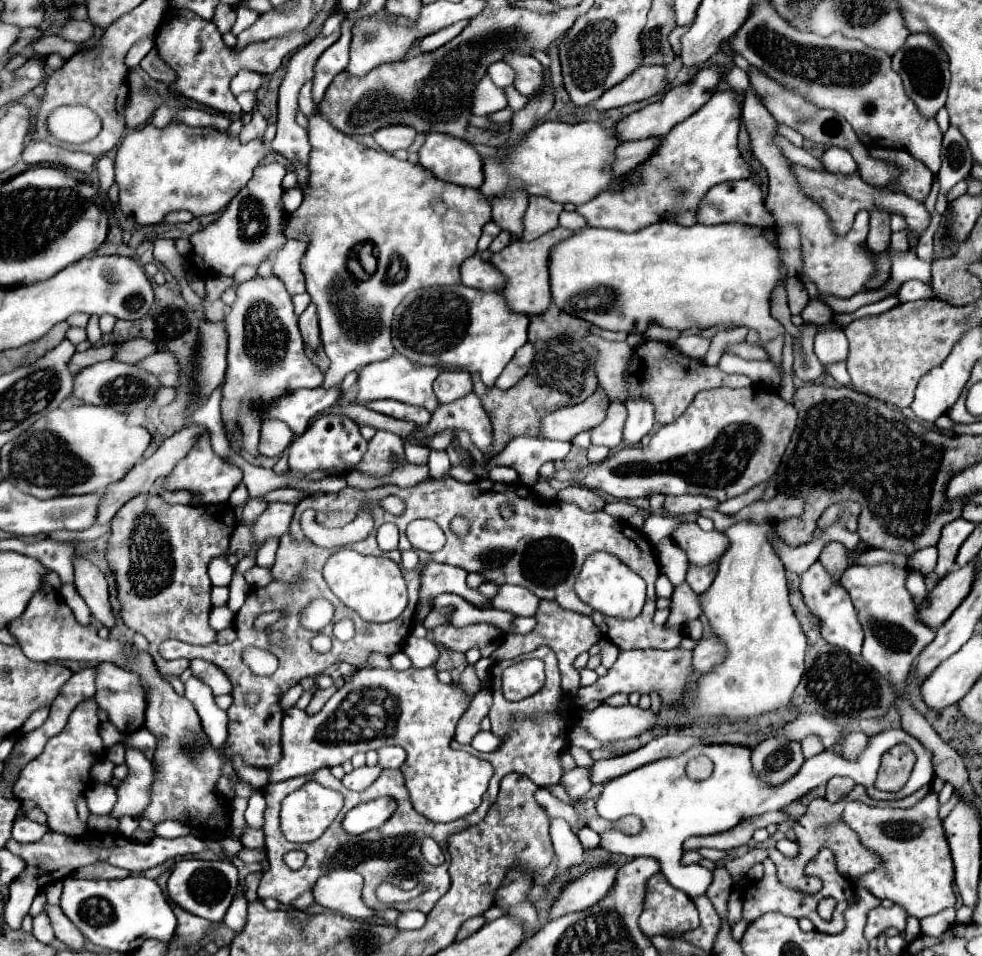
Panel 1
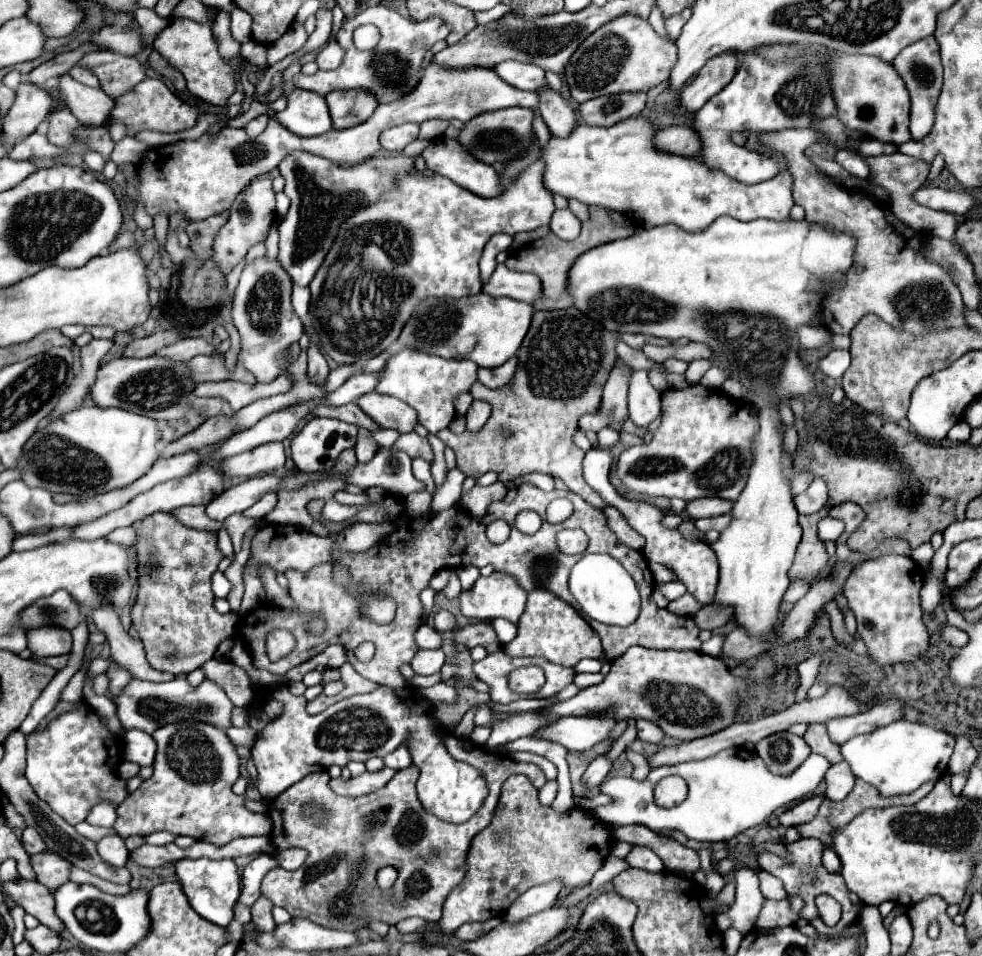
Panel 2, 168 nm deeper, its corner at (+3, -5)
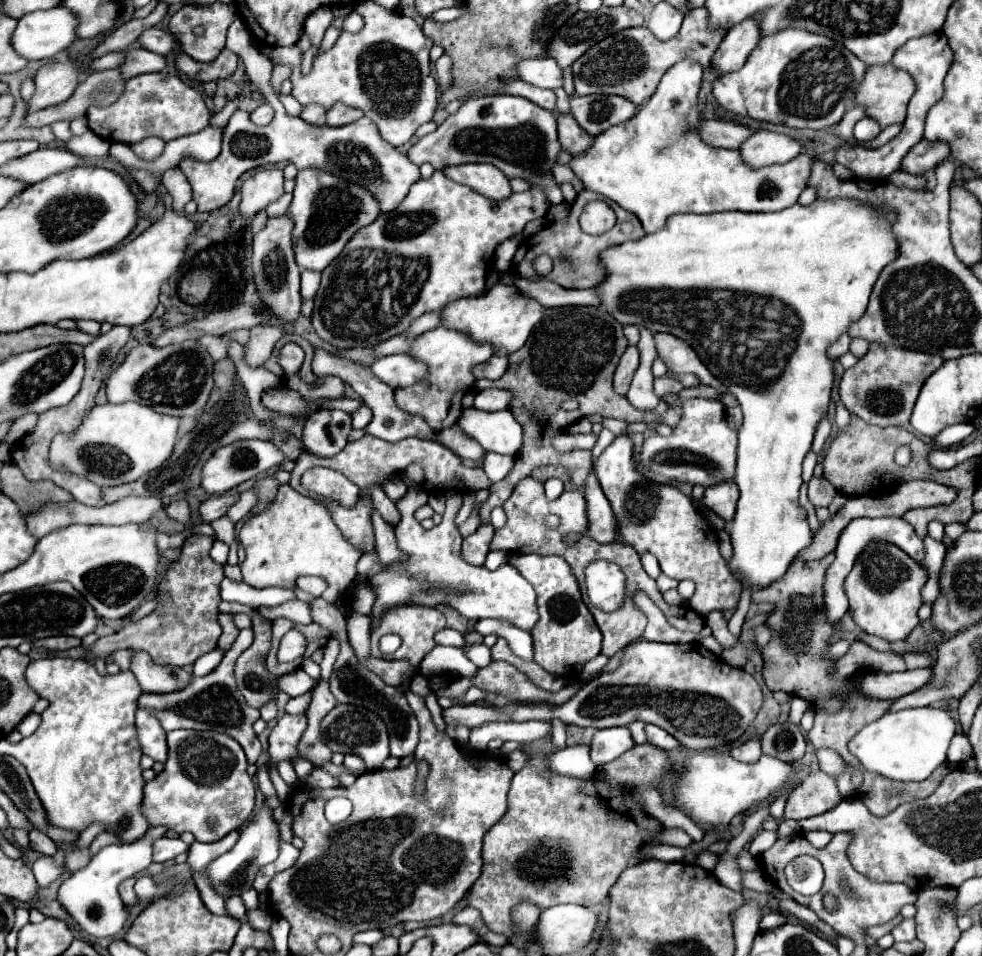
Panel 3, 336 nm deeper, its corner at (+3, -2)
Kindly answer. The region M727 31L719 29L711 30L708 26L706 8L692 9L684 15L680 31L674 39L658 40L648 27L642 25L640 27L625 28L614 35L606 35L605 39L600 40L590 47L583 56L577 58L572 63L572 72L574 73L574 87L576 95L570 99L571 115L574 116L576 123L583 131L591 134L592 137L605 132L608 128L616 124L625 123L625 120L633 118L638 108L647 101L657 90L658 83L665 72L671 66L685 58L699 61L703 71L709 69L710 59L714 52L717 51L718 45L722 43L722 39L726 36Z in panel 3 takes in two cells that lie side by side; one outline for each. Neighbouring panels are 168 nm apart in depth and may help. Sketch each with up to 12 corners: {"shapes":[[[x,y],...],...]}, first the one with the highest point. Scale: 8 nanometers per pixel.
{"shapes":[[[706,8],[674,39],[648,27],[606,35],[572,63],[577,96],[638,108],[685,58],[703,71],[727,31]],[[574,95],[576,123],[592,137],[638,111],[618,95]]]}

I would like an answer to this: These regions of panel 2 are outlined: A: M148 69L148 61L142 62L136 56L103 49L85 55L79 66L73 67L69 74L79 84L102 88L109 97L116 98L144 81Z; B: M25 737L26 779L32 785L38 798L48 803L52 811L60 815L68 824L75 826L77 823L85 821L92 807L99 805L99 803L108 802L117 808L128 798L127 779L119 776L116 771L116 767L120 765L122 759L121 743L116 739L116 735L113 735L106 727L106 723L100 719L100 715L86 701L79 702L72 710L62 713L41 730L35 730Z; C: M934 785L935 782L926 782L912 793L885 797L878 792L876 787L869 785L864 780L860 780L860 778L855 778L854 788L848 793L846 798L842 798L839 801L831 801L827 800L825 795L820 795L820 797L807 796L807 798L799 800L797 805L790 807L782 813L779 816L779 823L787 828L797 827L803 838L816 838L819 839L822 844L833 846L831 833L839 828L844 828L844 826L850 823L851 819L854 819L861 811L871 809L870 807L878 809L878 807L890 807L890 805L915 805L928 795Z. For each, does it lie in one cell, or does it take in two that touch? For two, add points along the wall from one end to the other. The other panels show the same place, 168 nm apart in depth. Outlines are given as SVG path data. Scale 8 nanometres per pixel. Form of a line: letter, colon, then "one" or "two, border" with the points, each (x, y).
A: two, border (79, 66), (87, 66), (93, 72), (98, 80), (99, 87)
B: one
C: two, border (826, 799), (810, 820), (796, 826)

